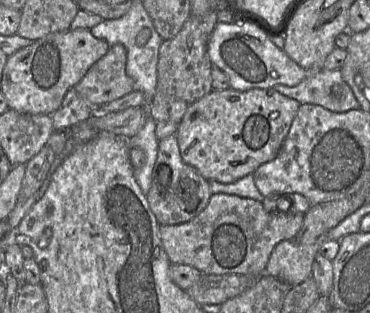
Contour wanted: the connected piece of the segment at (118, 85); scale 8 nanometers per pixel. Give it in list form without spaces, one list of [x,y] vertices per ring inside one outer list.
[[[122,44],[110,46],[106,54],[91,65],[73,88],[93,107],[132,92],[134,82],[126,72],[126,48]]]

